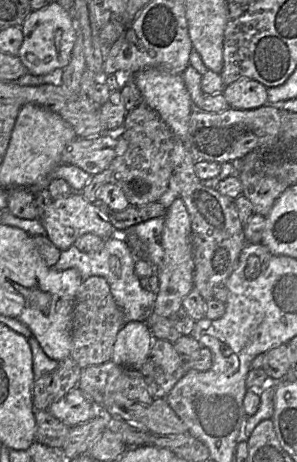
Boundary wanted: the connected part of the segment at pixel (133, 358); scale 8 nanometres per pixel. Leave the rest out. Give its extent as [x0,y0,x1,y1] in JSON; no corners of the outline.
[112,322,155,370]

